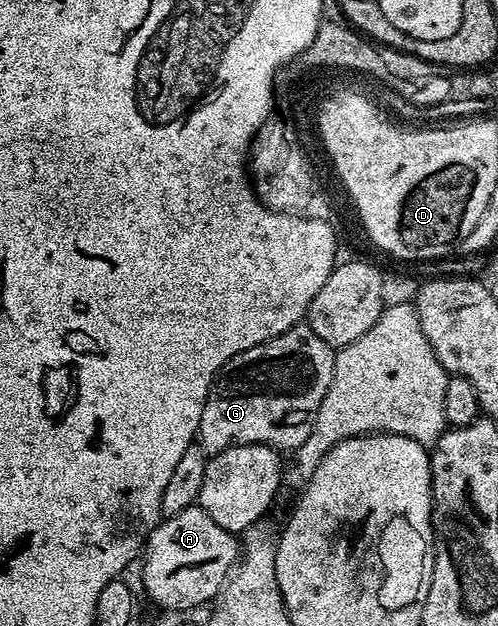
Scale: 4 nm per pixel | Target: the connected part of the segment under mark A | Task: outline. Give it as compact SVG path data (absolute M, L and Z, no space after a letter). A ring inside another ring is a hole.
M198 504L185 511L164 516L147 537L141 554L143 589L163 609L195 609L219 596L241 552L238 536L217 527Z

